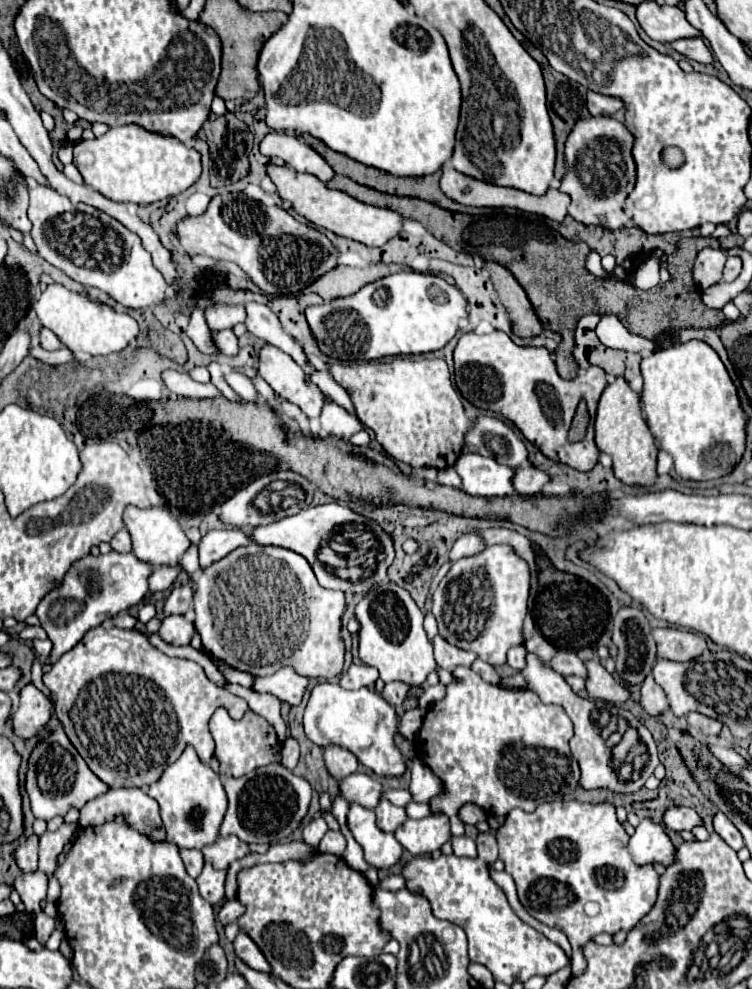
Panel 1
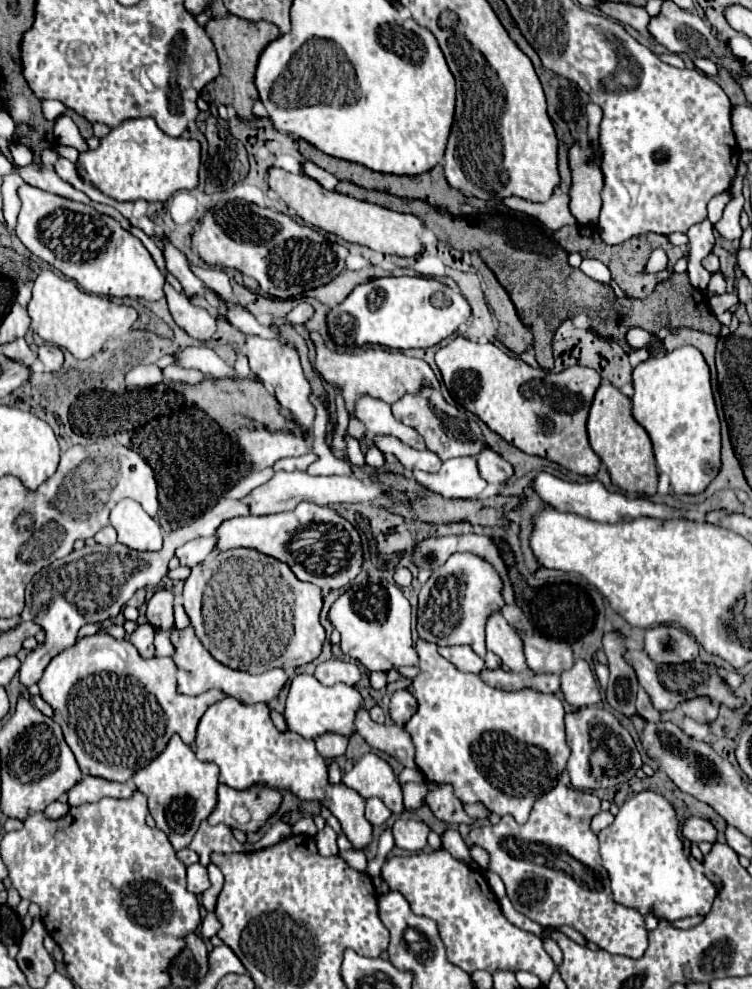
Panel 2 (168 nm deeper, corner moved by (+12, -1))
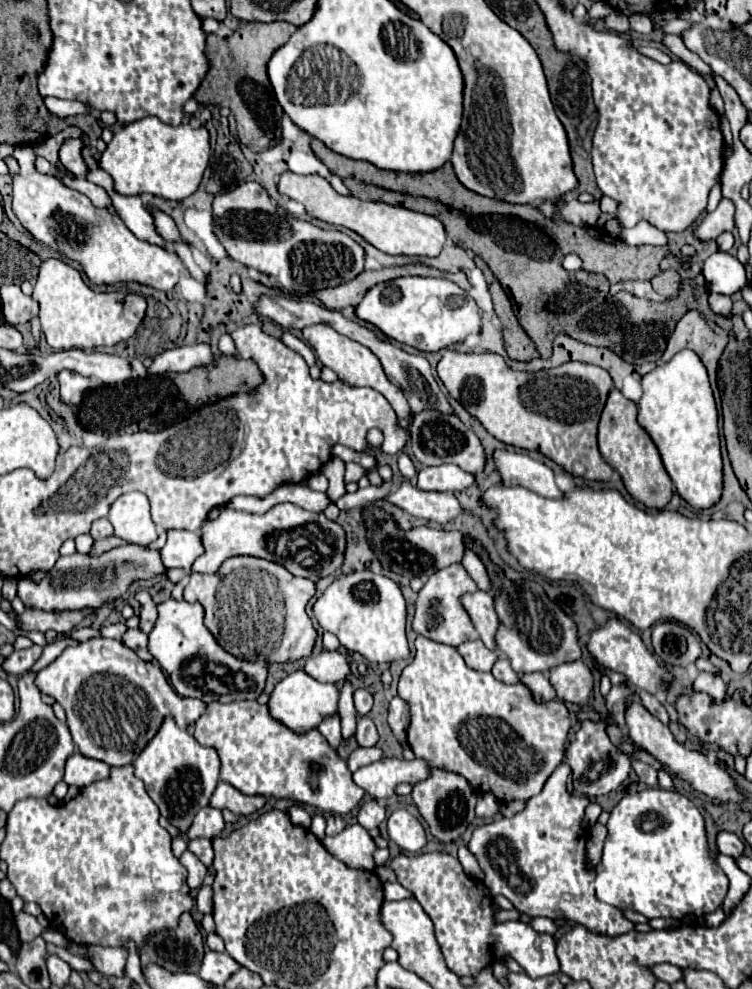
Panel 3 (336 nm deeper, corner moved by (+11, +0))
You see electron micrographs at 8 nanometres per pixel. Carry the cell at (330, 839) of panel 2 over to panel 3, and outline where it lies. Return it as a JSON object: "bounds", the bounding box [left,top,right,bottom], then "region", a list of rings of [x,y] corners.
{"bounds":[326,814,348,836],"region":[[[332,814],[328,818],[328,826],[326,826],[326,836],[336,836],[340,834],[344,828],[348,826],[348,820],[344,816],[338,816],[338,814]]]}

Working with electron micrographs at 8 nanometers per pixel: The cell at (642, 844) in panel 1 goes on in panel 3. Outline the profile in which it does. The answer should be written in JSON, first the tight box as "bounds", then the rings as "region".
{"bounds":[596,790,728,918],"region":[[[642,790],[636,794],[626,794],[610,812],[608,838],[604,842],[602,860],[596,866],[596,896],[598,900],[616,906],[620,910],[634,910],[646,918],[684,918],[688,914],[704,916],[714,912],[726,892],[728,878],[710,856],[706,846],[704,818],[698,808],[682,794],[674,790]]]}

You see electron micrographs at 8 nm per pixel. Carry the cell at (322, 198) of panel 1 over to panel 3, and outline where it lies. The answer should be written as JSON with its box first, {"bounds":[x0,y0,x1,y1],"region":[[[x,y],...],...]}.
{"bounds":[278,172,446,256],"region":[[[284,172],[278,180],[278,192],[298,200],[304,204],[306,212],[312,218],[322,222],[344,226],[358,232],[366,242],[386,254],[404,254],[404,256],[438,256],[444,242],[446,232],[438,218],[420,214],[402,206],[390,206],[384,202],[366,202],[354,196],[340,196],[324,178],[320,176],[298,176],[292,172]]]}

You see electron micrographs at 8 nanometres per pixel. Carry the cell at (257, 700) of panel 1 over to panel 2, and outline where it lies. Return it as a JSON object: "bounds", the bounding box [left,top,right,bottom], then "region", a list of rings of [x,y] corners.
{"bounds":[155,627,175,657],"region":[[[155,627],[155,655],[157,657],[171,657],[173,651],[175,649],[173,649],[173,645],[169,641],[169,635],[163,629]]]}

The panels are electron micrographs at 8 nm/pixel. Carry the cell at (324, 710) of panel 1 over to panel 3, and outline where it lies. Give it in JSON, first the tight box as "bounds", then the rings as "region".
{"bounds":[268,670,340,734],"region":[[[296,670],[292,674],[288,674],[282,682],[276,684],[272,696],[270,696],[270,702],[268,702],[268,708],[272,712],[272,716],[276,720],[280,720],[282,724],[286,724],[292,732],[296,734],[306,734],[314,728],[320,726],[320,722],[332,714],[336,714],[338,710],[338,698],[340,698],[340,692],[334,684],[322,684],[322,682],[316,682],[310,674],[306,674],[304,670]]]}

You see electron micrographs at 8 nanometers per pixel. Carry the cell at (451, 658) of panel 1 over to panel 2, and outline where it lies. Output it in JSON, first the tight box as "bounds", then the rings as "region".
{"bounds":[439,645,485,673],"region":[[[467,645],[461,647],[439,647],[439,653],[449,659],[459,671],[467,671],[467,673],[479,673],[485,669],[485,661],[483,657],[475,655],[475,651]]]}

